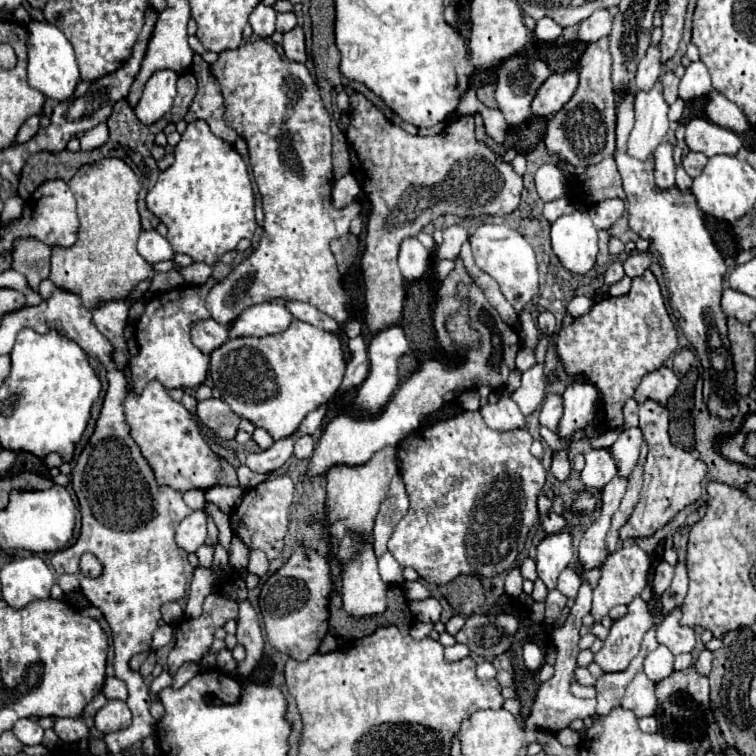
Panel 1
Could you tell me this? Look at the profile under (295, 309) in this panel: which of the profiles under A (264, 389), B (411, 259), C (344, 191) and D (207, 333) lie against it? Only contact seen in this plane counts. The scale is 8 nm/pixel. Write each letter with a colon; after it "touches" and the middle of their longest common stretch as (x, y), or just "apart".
A: touches (316, 326)
B: apart
C: apart
D: apart

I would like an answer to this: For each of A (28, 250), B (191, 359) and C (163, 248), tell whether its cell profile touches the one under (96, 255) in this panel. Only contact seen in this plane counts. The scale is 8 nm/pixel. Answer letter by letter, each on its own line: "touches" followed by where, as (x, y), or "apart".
A: touches (50, 262)
B: touches (169, 290)
C: touches (139, 252)

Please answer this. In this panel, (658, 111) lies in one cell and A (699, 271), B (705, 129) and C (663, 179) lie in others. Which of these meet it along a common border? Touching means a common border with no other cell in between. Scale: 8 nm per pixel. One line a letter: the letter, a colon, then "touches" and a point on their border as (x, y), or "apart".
A: touches (630, 133)
B: apart
C: touches (657, 147)

